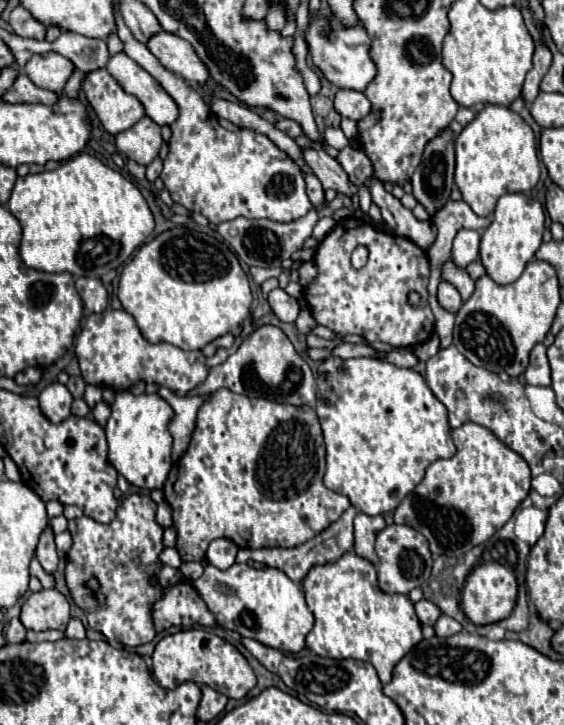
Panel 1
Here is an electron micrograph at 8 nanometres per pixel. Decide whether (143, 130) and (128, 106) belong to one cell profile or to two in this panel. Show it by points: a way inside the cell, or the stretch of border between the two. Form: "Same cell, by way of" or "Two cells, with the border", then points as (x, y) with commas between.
Two cells, with the border (115, 136), (122, 131), (126, 131), (126, 129), (130, 129), (130, 127), (134, 126), (134, 123), (137, 123), (145, 116)

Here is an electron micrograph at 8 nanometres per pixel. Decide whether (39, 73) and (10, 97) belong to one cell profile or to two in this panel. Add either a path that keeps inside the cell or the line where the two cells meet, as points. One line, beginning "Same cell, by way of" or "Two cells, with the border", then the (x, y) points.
Two cells, with the border (22, 71), (28, 75), (34, 85), (59, 94)

